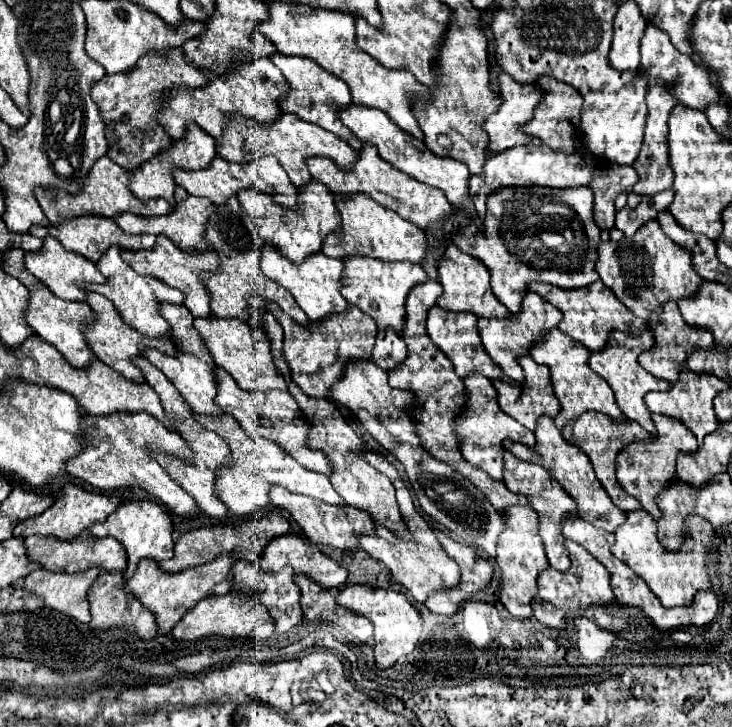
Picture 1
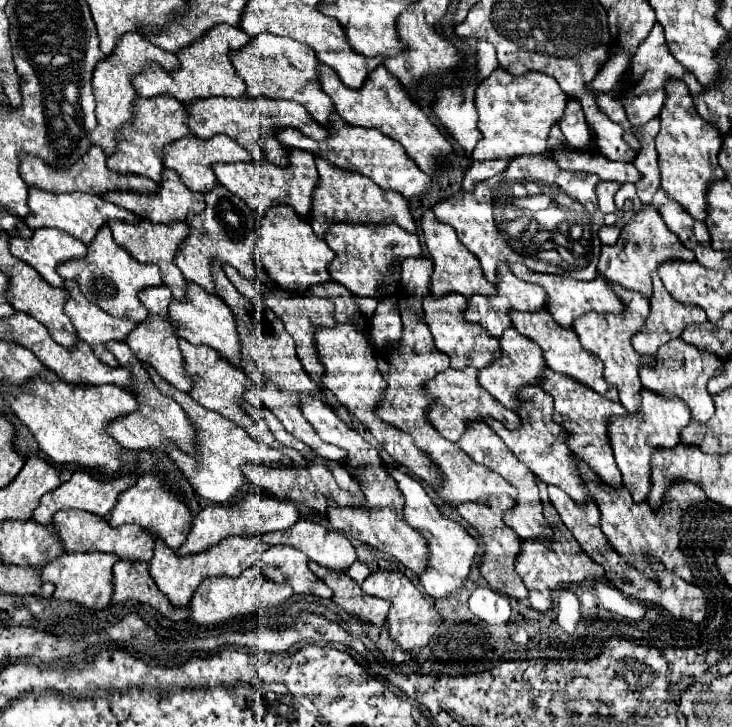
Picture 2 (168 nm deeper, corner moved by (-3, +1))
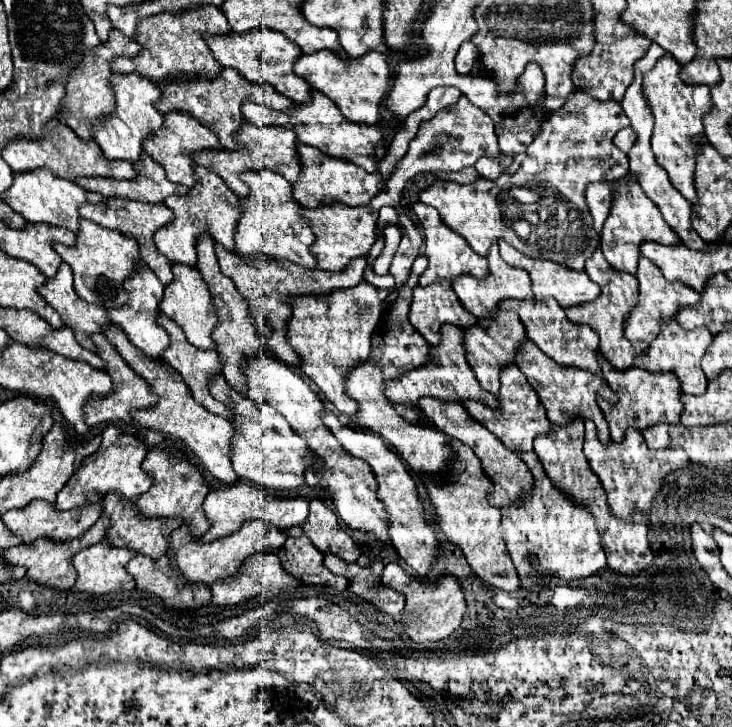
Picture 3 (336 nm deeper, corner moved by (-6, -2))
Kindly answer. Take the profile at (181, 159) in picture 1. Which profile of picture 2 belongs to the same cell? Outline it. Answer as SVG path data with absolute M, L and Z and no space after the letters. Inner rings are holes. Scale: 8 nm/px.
M136 96L134 100L134 118L132 122L124 124L120 132L116 134L116 152L106 158L106 166L110 170L122 172L122 174L140 174L148 176L154 182L160 182L162 178L162 148L174 140L180 140L184 136L190 136L190 128L186 124L186 112L184 106L174 100L172 96L154 96L154 98L142 98Z

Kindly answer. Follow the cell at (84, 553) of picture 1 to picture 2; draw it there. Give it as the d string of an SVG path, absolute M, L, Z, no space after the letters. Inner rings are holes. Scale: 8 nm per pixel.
M60 510L54 516L54 526L60 532L60 538L66 546L66 550L82 550L82 552L114 552L118 558L130 558L130 560L152 560L154 552L154 536L152 532L140 528L140 526L118 526L112 528L106 518L100 518L90 512L80 510Z

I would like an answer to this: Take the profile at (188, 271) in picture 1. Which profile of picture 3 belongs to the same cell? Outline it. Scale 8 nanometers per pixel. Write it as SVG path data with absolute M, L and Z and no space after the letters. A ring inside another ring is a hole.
M107 199L107 203L103 207L99 205L91 205L91 203L85 203L81 209L79 209L81 217L83 219L89 219L93 223L99 223L107 229L115 229L119 233L123 233L125 237L131 237L139 243L139 253L143 257L143 261L147 263L147 267L159 277L159 281L163 285L169 285L173 281L173 271L171 271L171 263L167 263L167 257L159 253L159 249L155 247L155 241L153 241L153 235L155 231L159 231L161 227L169 225L173 221L173 211L165 205L153 205L153 203L143 203L143 201L131 201L131 199Z

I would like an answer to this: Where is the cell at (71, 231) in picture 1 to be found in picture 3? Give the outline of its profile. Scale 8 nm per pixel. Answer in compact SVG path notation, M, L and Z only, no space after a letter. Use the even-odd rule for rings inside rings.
M37 169L31 173L15 173L15 183L5 195L1 195L5 203L11 205L17 213L21 213L29 223L47 223L55 227L65 227L73 233L79 231L79 205L83 203L105 203L105 199L97 193L81 189L77 183L55 177L47 169Z

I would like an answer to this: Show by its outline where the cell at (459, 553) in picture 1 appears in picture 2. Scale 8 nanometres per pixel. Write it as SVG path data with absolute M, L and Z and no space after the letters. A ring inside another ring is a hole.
M384 462L386 472L396 480L400 494L404 496L404 522L410 524L414 530L418 530L422 534L422 538L426 540L428 546L428 566L426 570L418 576L420 584L424 586L424 590L434 596L434 598L444 598L452 592L458 592L462 588L462 584L466 582L468 574L470 574L470 566L472 560L476 556L482 556L482 546L474 540L474 536L468 534L468 530L464 526L460 526L458 522L446 518L438 506L432 502L432 498L428 496L426 488L414 480L410 474L398 470L394 464Z

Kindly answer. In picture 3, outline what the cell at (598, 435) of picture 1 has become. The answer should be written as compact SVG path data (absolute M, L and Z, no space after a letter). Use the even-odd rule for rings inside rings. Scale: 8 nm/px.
M527 341L523 345L523 349L517 355L517 367L523 371L523 375L527 377L527 381L533 385L533 389L537 391L543 407L547 409L547 417L553 425L563 425L569 423L571 419L591 419L597 425L597 435L601 443L609 443L609 429L607 429L607 421L601 415L601 409L597 405L597 397L605 397L607 401L615 403L615 395L611 391L611 387L605 385L605 381L601 381L597 375L591 375L589 371L577 369L577 367L563 367L557 365L553 359L549 359L545 353L539 351L539 347L535 347L535 343Z

